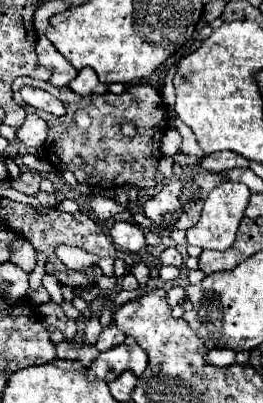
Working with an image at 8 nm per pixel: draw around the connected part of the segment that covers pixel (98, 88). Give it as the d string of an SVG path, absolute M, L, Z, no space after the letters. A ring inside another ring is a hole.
M84 68L78 72L78 76L68 84L68 88L80 96L88 96L88 94L106 94L108 86L102 84L96 76L96 72L92 68Z

